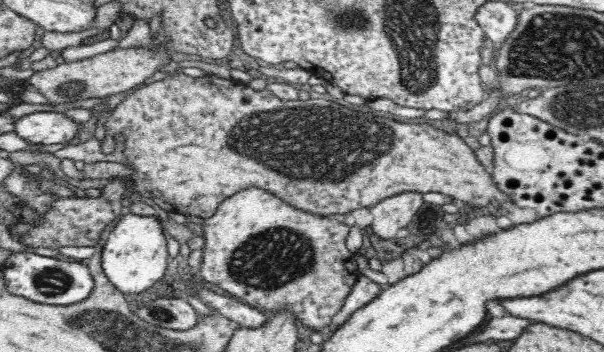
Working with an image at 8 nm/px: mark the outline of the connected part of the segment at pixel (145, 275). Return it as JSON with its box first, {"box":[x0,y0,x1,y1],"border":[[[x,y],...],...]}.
{"box":[101,212,170,294],"border":[[[130,212],[121,215],[115,223],[103,246],[101,266],[121,294],[147,291],[163,277],[170,259],[161,219],[156,215]]]}

